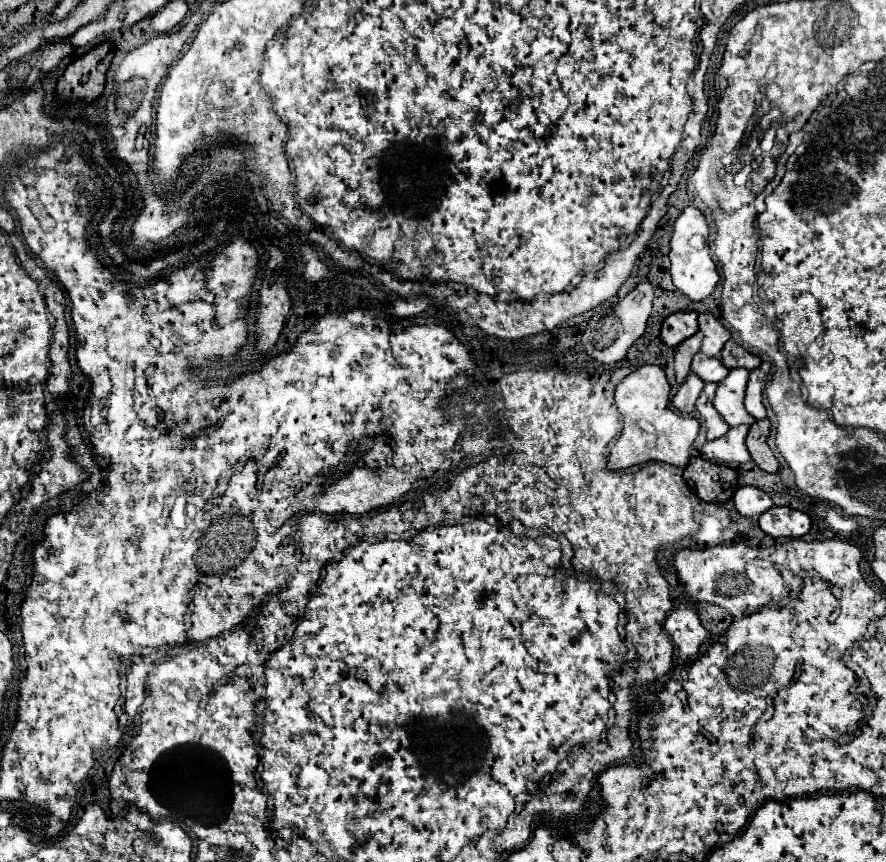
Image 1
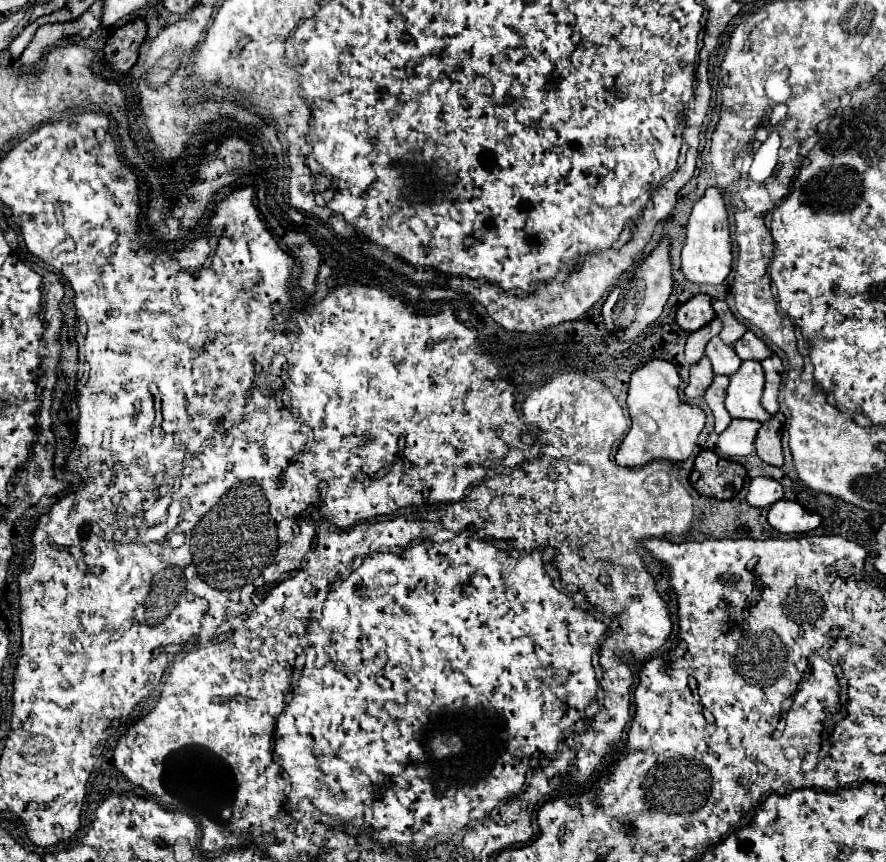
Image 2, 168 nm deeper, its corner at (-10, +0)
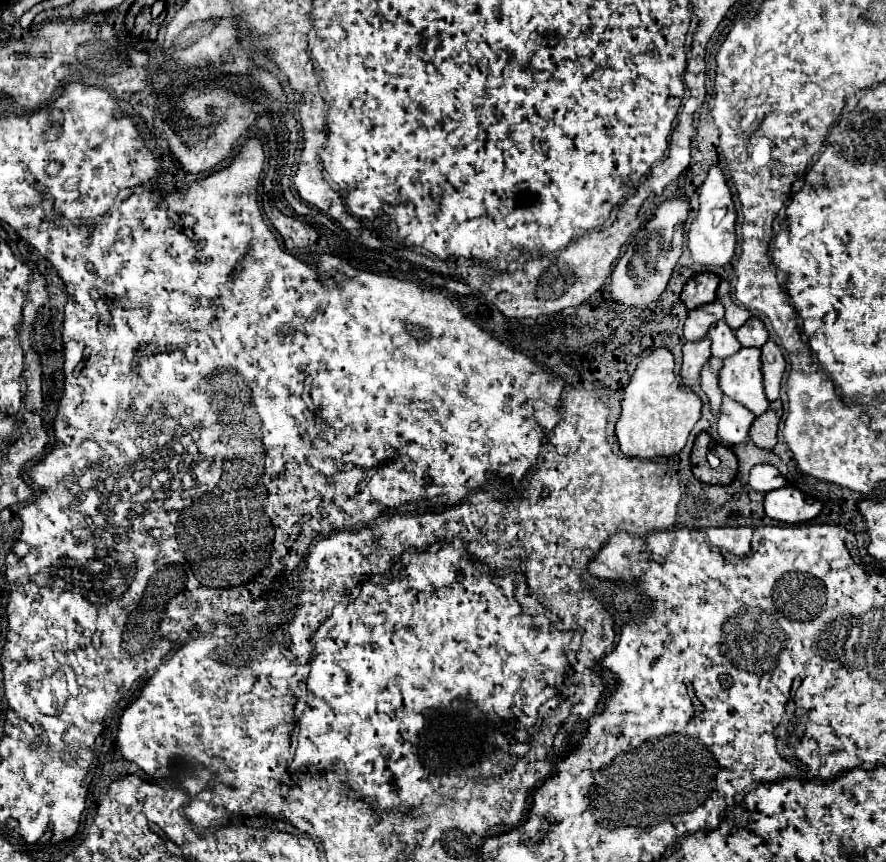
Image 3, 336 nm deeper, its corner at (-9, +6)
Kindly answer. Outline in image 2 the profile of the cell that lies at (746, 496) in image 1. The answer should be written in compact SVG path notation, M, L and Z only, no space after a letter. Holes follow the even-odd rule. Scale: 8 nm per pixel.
M755 478L747 492L747 502L753 508L769 508L783 498L783 486L773 478Z

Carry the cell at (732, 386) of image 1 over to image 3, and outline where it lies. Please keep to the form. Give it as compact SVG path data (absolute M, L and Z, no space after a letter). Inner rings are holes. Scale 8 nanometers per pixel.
M742 348L724 360L720 370L720 390L744 404L756 416L768 410L768 398L762 386L760 348Z

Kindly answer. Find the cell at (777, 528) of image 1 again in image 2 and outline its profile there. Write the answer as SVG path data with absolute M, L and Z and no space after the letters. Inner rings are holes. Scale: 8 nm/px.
M779 500L769 510L769 524L781 534L805 534L821 524L821 516L803 510L797 502Z

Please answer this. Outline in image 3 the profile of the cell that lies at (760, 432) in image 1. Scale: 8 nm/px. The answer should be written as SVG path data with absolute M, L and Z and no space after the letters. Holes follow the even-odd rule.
M776 400L768 406L768 410L762 416L756 416L756 420L750 426L750 438L756 446L772 450L776 446L776 430L778 422L782 418L782 402Z

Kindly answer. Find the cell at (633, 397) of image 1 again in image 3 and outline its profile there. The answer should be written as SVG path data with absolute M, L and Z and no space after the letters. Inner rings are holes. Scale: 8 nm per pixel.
M666 348L654 350L638 364L630 384L624 390L622 414L616 422L620 450L626 456L636 458L678 454L686 446L692 426L700 420L700 408L702 400L698 398L698 394L694 394L690 388L680 386L680 382L676 380L672 352Z

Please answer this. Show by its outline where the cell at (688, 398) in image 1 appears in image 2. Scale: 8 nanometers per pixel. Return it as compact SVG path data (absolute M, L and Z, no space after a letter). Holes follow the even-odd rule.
M703 356L693 368L691 368L691 378L685 388L687 398L703 398L707 388L713 382L713 372L711 372L711 362L707 356Z

